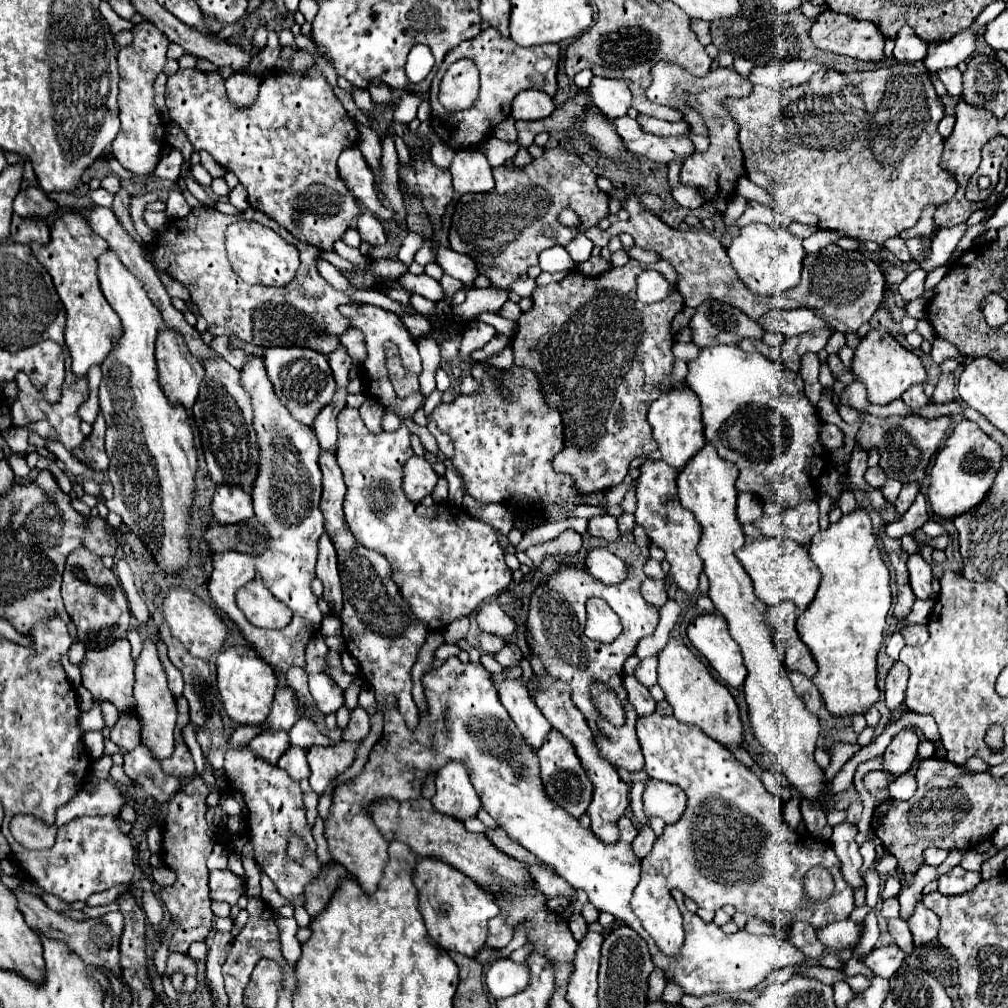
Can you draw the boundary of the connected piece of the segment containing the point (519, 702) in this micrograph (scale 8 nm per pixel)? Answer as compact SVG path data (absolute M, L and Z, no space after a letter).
M527 659L519 662L522 668L523 677L513 679L513 681L503 681L503 685L497 687L499 697L511 719L515 721L517 729L525 737L525 741L537 751L543 743L543 737L547 735L547 729L551 729L549 721L543 717L539 707L533 703L529 691L527 691L527 681L531 679L532 669Z

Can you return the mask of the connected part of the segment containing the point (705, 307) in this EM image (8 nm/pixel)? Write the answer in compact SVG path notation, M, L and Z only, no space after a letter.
M705 301L697 307L691 323L691 341L703 349L713 345L737 345L741 339L761 339L763 329L743 311L723 303Z

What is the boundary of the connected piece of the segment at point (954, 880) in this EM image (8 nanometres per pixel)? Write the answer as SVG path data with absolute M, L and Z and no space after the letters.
M953 867L949 873L939 877L939 893L943 895L961 895L971 891L981 881L979 873L965 871L963 867Z

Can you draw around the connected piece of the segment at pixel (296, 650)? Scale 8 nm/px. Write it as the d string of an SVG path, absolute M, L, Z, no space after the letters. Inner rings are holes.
M261 355L249 357L241 367L243 389L251 395L253 425L259 435L259 477L255 489L251 489L255 517L267 527L267 549L261 555L247 555L239 551L225 551L213 555L213 573L209 577L209 595L221 611L225 611L243 631L247 641L257 649L261 659L281 669L283 673L291 665L305 665L305 647L313 633L321 627L321 611L317 597L311 593L311 581L315 579L315 561L319 549L319 537L323 535L323 515L319 511L321 499L321 469L317 465L319 441L311 427L291 417L287 407L277 399L273 385L267 377ZM255 573L263 579L265 587L293 611L293 621L283 629L261 629L251 625L243 611L237 607L235 593L239 587L255 579Z

